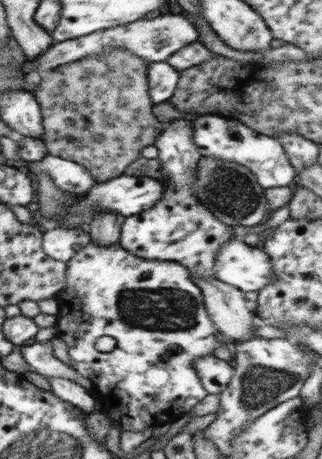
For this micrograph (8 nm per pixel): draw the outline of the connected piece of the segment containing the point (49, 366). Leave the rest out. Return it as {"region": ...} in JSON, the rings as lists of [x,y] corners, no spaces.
{"region":[[[51,340],[44,342],[34,342],[27,346],[21,346],[21,353],[26,363],[30,365],[30,370],[50,378],[70,378],[79,383],[90,394],[97,394],[93,383],[83,375],[80,375],[70,365],[62,363],[53,354]]]}

